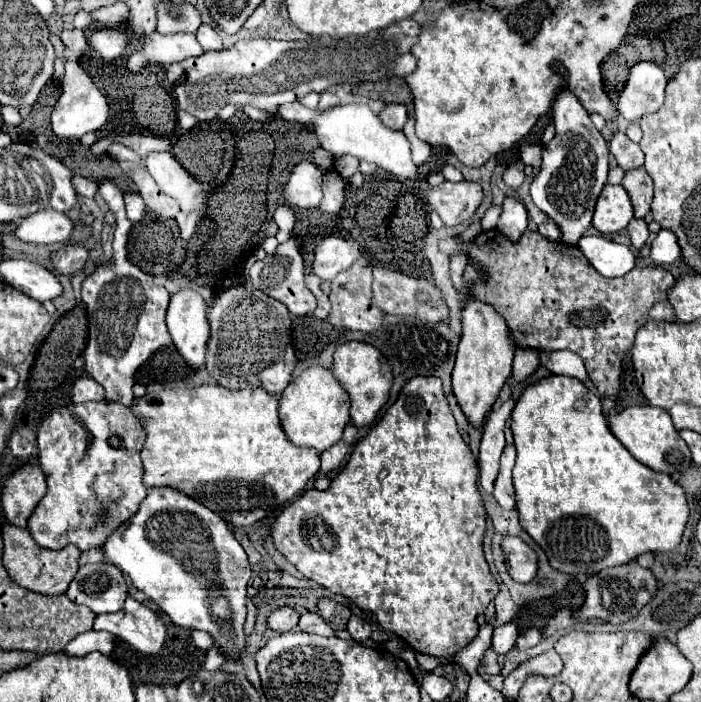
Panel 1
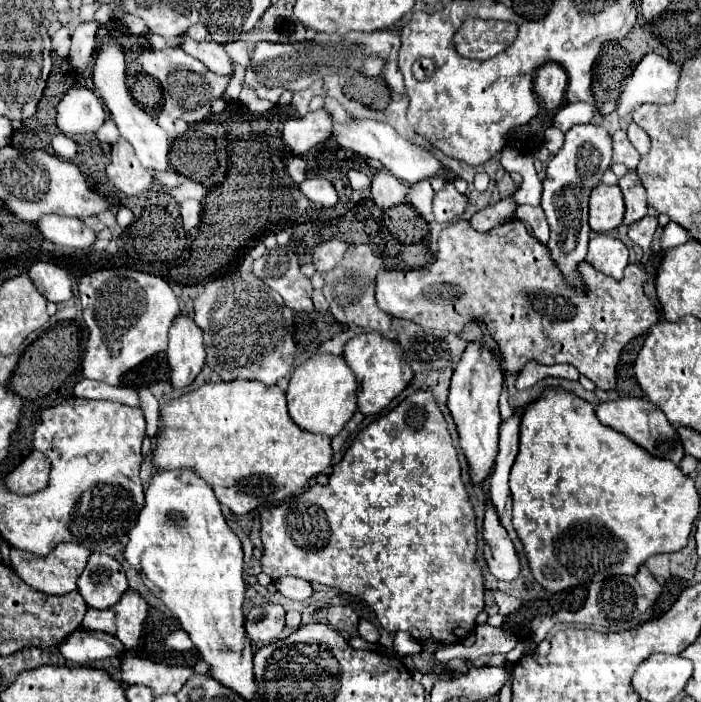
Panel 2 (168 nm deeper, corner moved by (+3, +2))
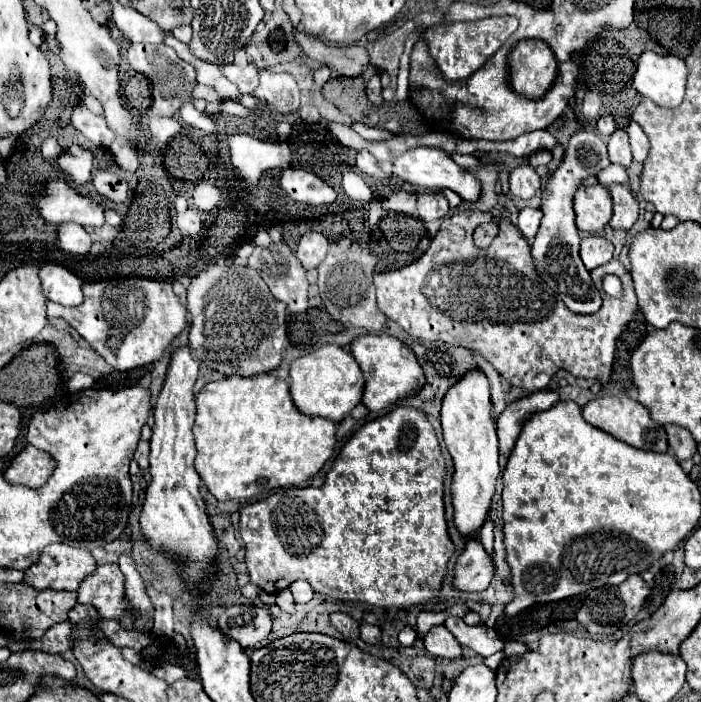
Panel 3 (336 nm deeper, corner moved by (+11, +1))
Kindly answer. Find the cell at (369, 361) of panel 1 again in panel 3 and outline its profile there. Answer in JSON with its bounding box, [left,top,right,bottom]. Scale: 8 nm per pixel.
[350,335,424,411]

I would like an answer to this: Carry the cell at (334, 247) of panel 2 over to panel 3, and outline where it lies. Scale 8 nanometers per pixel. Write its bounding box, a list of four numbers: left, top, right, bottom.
[296,231,328,269]

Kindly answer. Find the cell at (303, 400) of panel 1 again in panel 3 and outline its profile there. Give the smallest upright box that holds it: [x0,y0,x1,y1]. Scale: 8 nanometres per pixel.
[290,345,364,423]

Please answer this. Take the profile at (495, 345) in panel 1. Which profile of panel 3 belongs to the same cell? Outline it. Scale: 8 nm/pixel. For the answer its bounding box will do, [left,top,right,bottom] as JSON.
[442,371,500,539]

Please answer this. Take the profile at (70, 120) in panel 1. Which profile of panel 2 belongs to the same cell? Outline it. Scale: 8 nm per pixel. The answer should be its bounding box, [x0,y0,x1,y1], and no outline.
[56,84,106,138]

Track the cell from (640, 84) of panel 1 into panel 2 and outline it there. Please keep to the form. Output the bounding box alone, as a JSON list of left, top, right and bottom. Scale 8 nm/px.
[618,54,680,116]

